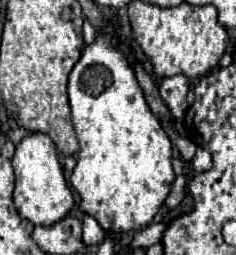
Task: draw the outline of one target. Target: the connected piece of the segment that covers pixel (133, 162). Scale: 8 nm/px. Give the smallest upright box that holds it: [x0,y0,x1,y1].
[68,35,172,235]

